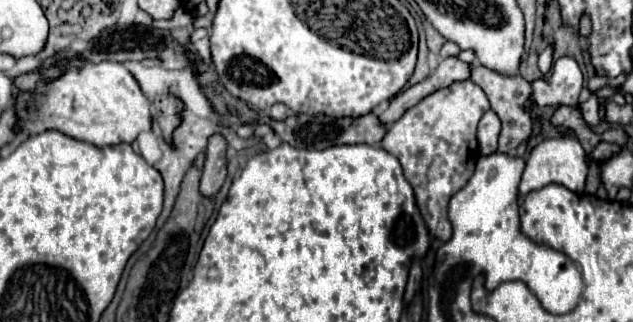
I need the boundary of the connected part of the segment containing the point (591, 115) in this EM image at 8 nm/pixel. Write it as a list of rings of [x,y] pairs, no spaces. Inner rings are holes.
[[[593,94],[587,102],[581,102],[581,104],[579,104],[579,110],[581,110],[585,122],[587,122],[591,128],[595,128],[595,126],[600,123],[600,117],[597,116],[597,108],[599,108],[599,102],[597,102],[597,96],[595,96],[595,94]]]

